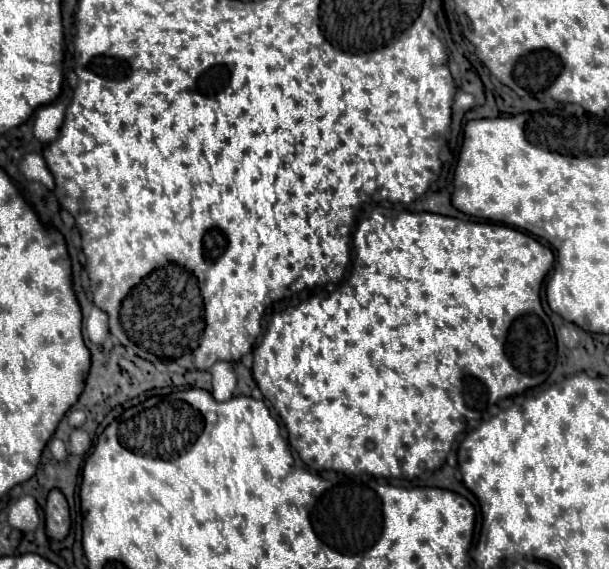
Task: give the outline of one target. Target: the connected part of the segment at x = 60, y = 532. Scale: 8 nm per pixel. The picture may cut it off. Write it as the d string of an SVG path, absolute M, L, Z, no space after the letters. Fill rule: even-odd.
M51 489L45 505L45 527L47 535L51 539L65 539L71 527L71 517L69 517L69 505L65 495L59 489Z

